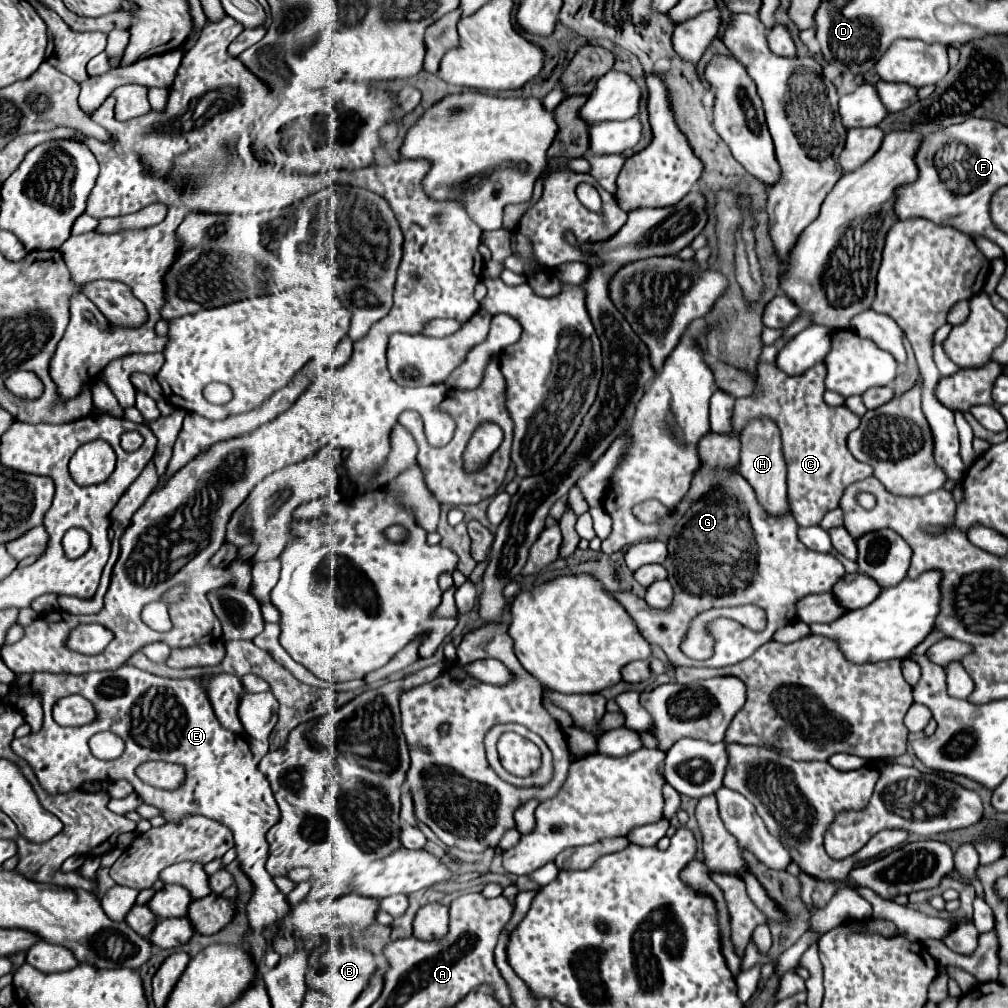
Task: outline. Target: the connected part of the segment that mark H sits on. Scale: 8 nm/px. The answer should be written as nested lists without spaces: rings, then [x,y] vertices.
[[[754,418],[750,420],[742,432],[740,432],[742,448],[740,448],[740,462],[742,462],[742,476],[750,482],[750,486],[756,490],[758,502],[766,508],[766,512],[772,512],[772,516],[784,514],[788,508],[786,498],[786,460],[782,454],[782,442],[780,442],[780,430],[774,420],[768,418]]]

